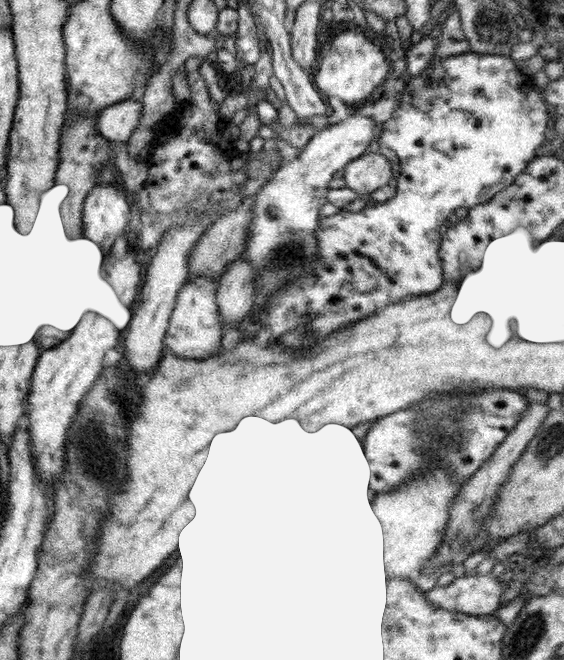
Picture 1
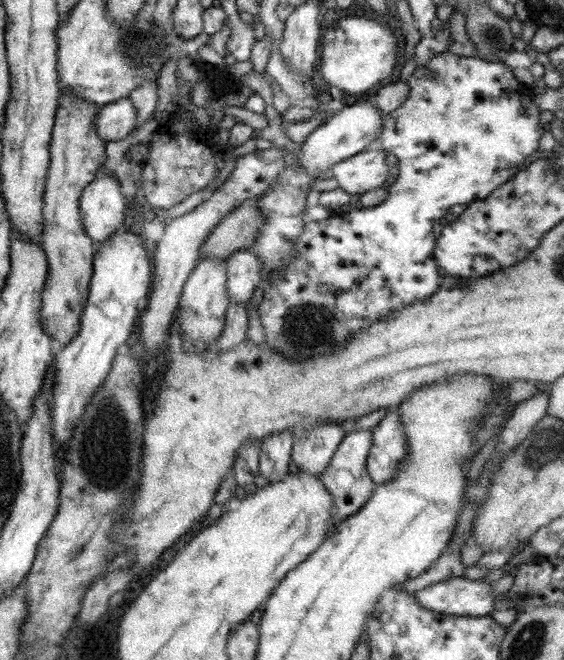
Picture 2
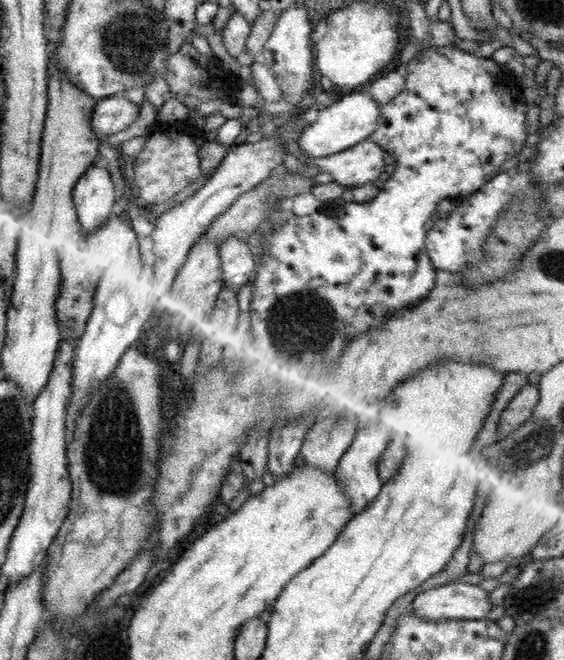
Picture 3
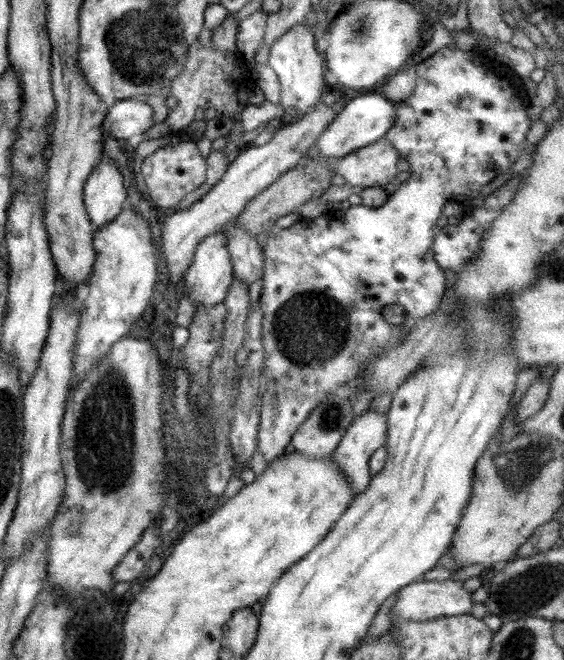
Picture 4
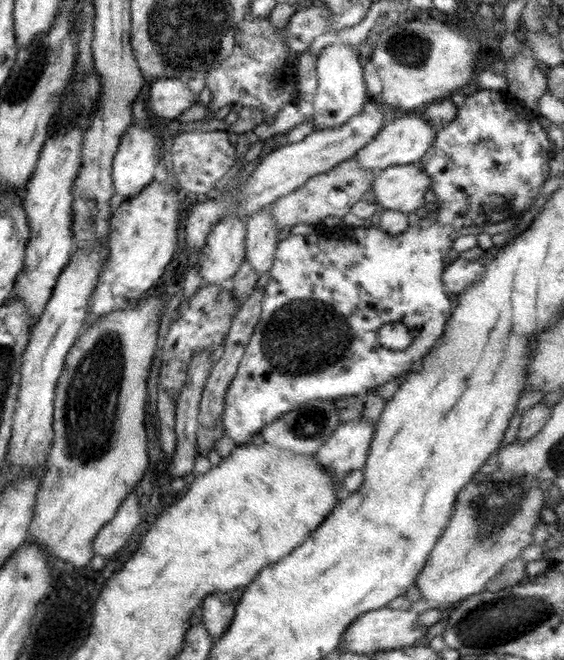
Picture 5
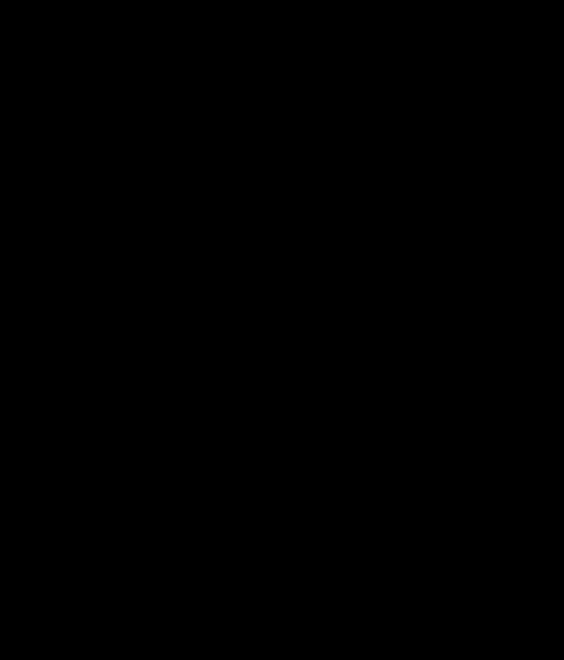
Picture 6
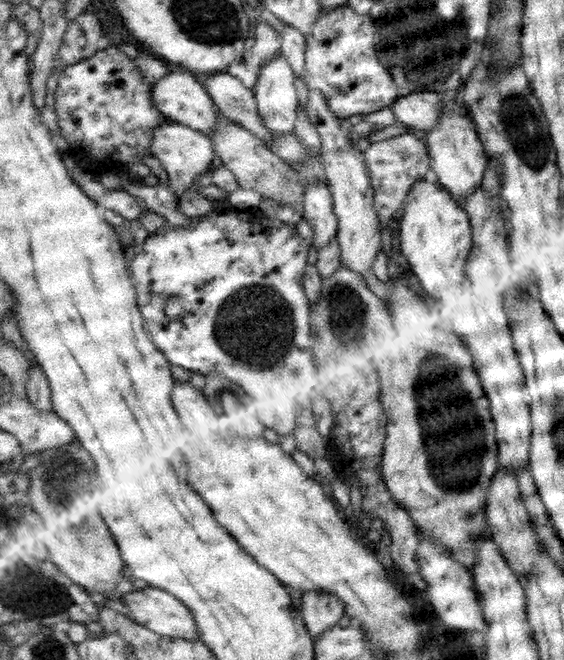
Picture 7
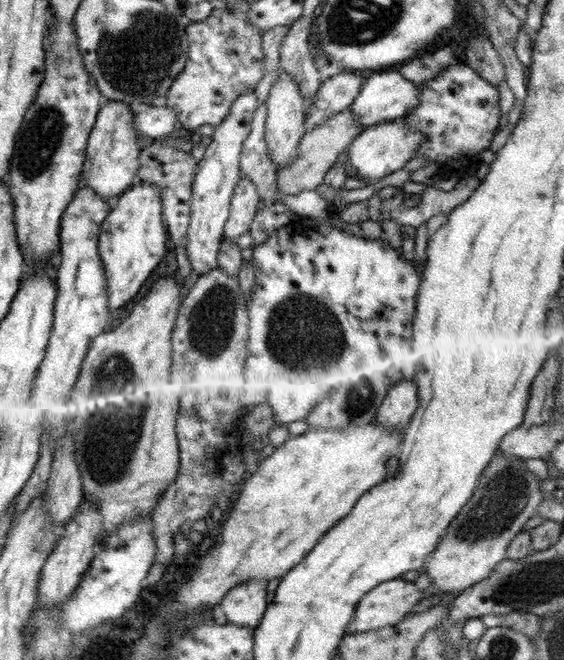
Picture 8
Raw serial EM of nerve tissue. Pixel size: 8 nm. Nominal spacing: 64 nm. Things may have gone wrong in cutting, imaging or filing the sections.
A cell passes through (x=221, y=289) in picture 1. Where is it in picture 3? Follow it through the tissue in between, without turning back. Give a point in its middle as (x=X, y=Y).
(x=237, y=261)

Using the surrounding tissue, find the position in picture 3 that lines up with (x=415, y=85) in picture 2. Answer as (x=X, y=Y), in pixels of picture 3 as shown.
(x=407, y=81)

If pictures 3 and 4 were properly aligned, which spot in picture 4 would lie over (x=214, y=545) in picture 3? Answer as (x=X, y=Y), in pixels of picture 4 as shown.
(x=206, y=541)

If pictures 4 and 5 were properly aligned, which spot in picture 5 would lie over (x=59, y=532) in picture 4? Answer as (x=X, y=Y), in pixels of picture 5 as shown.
(x=39, y=497)

